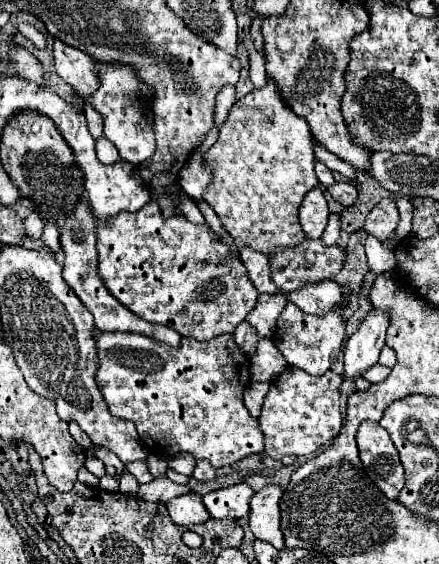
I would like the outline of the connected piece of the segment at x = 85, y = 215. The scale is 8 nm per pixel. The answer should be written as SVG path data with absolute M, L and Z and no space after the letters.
M79 200L75 204L73 212L69 212L65 216L65 224L61 226L59 242L61 242L61 250L65 254L65 258L63 258L63 278L73 288L73 292L83 302L83 306L93 314L95 328L101 330L101 332L135 332L135 334L145 334L145 336L149 336L153 340L159 340L159 342L165 342L169 346L179 346L181 344L181 336L173 328L161 326L161 324L151 324L151 322L141 322L141 318L137 318L133 312L125 310L125 306L121 306L121 302L117 302L105 290L101 278L97 276L95 240L97 240L97 220L93 218L93 212L89 210L89 202Z

